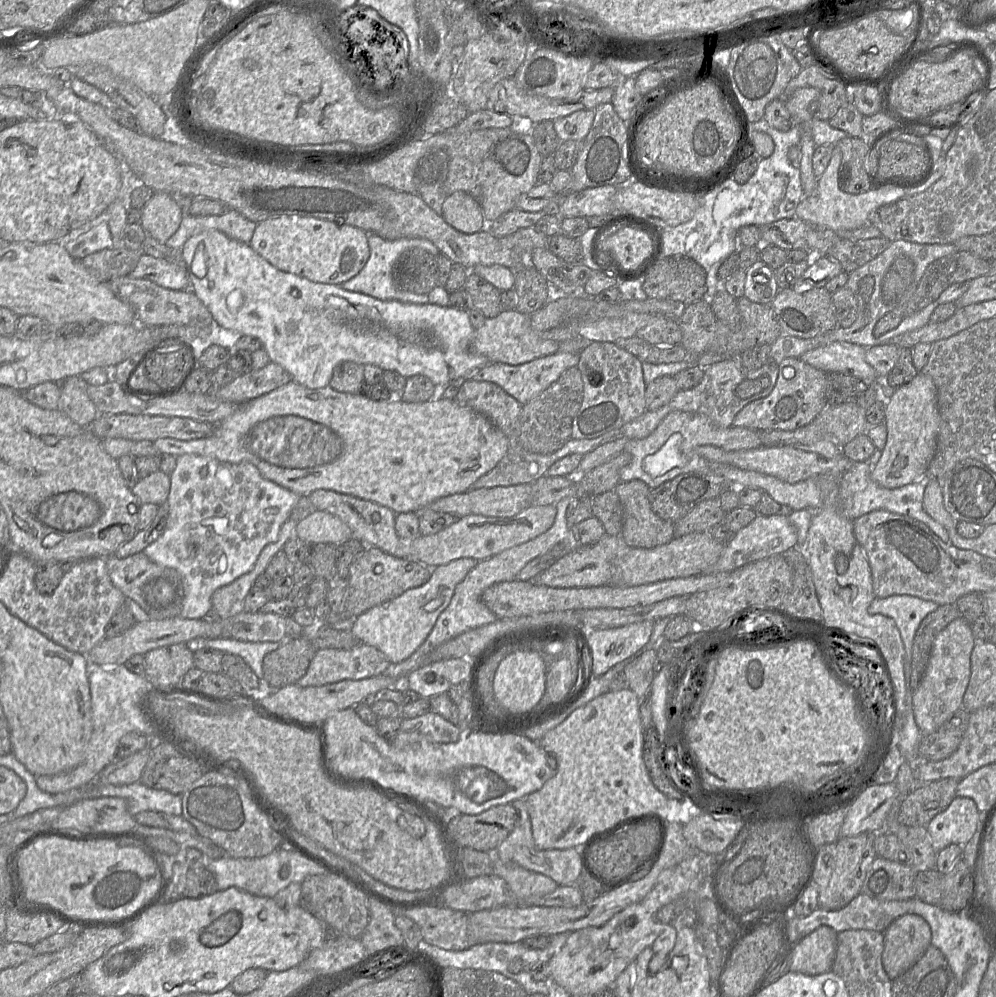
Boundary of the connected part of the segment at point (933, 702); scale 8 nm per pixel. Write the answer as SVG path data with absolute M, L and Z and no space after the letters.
M959 617L935 638L925 674L913 697L915 720L923 735L936 732L963 705L971 676L971 653L976 644L971 623Z

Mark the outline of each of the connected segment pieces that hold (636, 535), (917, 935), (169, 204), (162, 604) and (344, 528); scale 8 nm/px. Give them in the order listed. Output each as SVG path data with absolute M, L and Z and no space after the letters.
M641 480L620 481L613 490L618 495L623 508L621 537L629 547L650 549L674 539L673 522L661 519L651 508L650 490Z
M915 914L895 919L883 936L882 964L891 980L906 972L931 945L929 924Z
M154 192L141 209L140 224L147 235L166 243L178 230L185 214L176 196L166 192Z
M144 553L129 555L124 558L107 557L106 565L114 586L127 599L134 600L148 614L150 619L179 617L183 588L175 570L154 563Z
M320 509L299 521L295 534L308 544L340 544L353 538L352 530L340 517Z

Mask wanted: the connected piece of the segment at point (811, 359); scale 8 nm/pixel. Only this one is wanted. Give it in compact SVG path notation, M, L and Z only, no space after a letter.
M832 342L806 352L800 359L824 373L833 371L849 374L867 385L878 378L875 369L866 361L866 348L853 343Z

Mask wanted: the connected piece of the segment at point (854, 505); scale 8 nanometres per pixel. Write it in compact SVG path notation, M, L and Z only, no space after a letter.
M850 462L849 469L837 481L837 494L835 495L835 508L843 517L854 520L873 511L886 510L888 512L908 516L924 523L938 538L948 543L949 534L945 528L937 523L923 508L923 495L930 482L928 474L921 475L915 482L895 488L887 489L878 486L871 479L868 462Z

